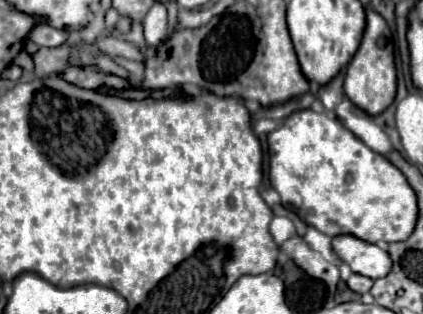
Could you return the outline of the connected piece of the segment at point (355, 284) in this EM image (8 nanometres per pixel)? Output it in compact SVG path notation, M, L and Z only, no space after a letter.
M353 273L353 275L347 279L347 285L349 285L349 289L351 289L351 291L355 291L355 293L361 293L361 295L363 295L363 293L367 293L367 291L371 289L373 279Z

